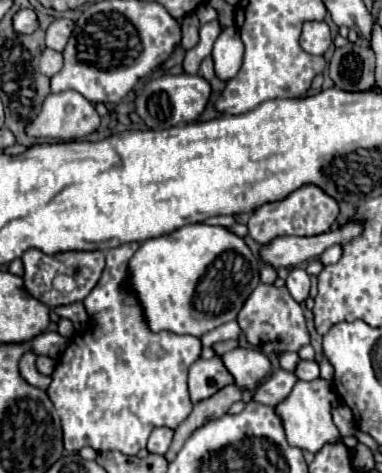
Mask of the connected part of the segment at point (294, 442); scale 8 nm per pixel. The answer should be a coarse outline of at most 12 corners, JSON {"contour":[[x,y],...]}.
{"contour":[[298,380],[278,406],[290,446],[356,448],[332,422],[334,384]]}

